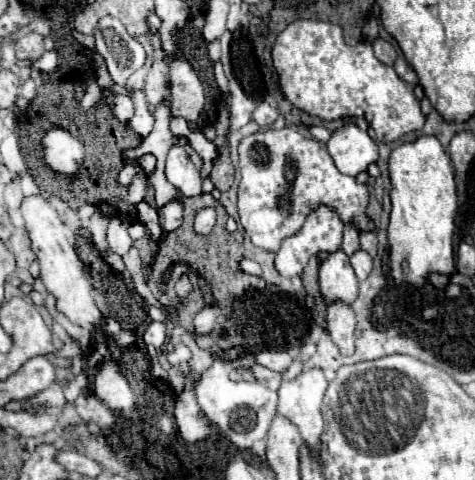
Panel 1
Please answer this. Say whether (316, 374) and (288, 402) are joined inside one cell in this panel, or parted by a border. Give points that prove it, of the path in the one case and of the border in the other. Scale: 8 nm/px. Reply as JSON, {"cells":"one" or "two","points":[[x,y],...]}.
{"cells":"one","points":[[304,391]]}

